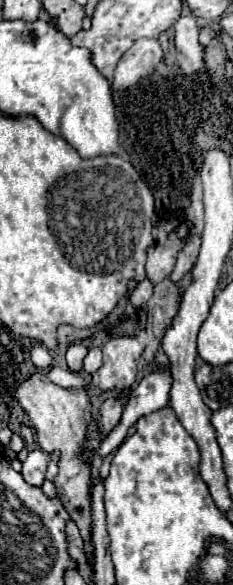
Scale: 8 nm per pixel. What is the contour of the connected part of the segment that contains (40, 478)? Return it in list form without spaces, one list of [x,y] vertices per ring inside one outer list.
[[[34,449],[28,453],[28,459],[22,463],[22,475],[24,481],[32,487],[40,487],[44,483],[46,475],[46,465],[48,465],[48,455],[40,449]]]

